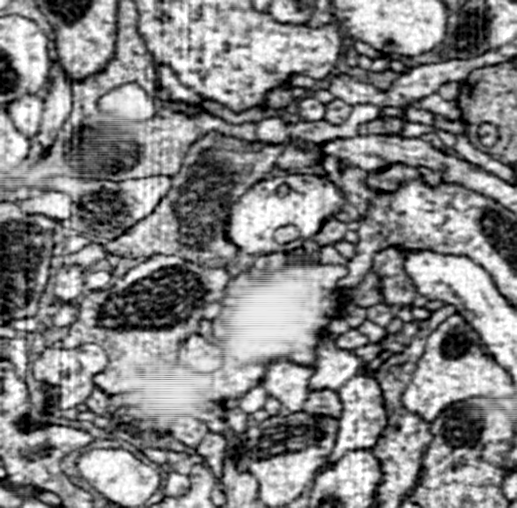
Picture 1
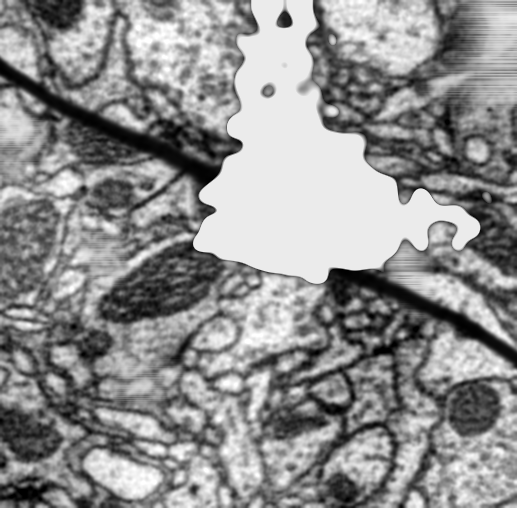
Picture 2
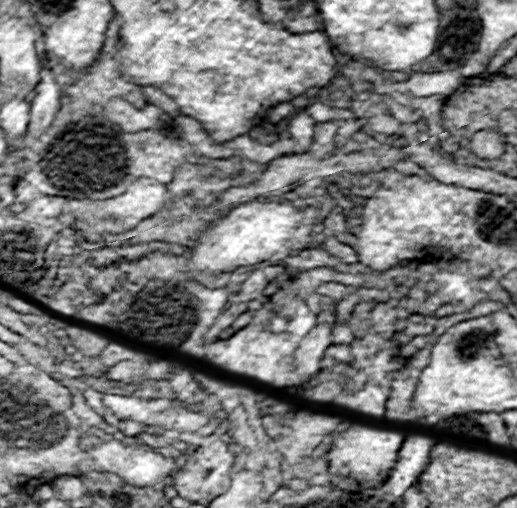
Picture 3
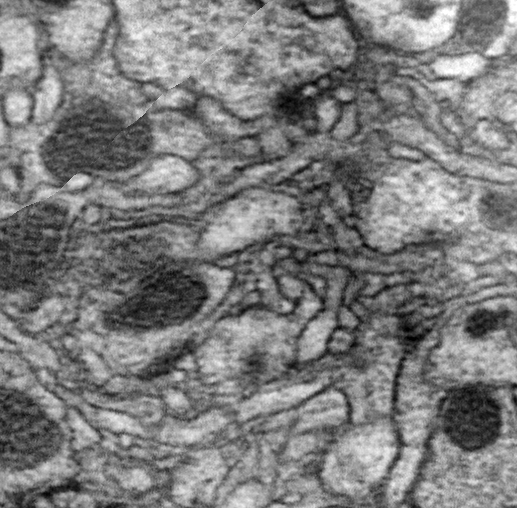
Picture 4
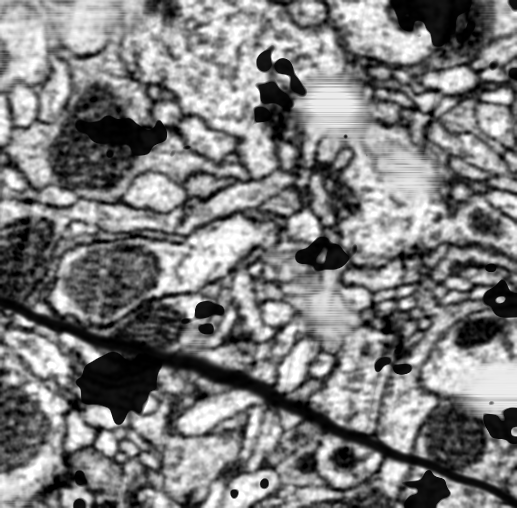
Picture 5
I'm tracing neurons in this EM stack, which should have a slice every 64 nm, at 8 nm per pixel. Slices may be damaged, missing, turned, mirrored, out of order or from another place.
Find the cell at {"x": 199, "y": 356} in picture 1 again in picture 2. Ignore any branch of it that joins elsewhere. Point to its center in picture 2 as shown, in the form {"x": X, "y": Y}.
{"x": 220, "y": 334}

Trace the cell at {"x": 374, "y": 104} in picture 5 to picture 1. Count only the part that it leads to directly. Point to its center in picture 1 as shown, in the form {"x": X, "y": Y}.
{"x": 383, "y": 81}

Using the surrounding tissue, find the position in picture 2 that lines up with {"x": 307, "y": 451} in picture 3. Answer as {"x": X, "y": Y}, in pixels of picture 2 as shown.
{"x": 297, "y": 463}

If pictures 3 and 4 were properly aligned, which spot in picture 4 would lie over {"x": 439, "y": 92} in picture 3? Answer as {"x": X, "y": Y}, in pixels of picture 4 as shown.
{"x": 462, "y": 74}

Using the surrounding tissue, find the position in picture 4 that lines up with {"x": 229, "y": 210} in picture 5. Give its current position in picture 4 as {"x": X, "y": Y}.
{"x": 245, "y": 190}

